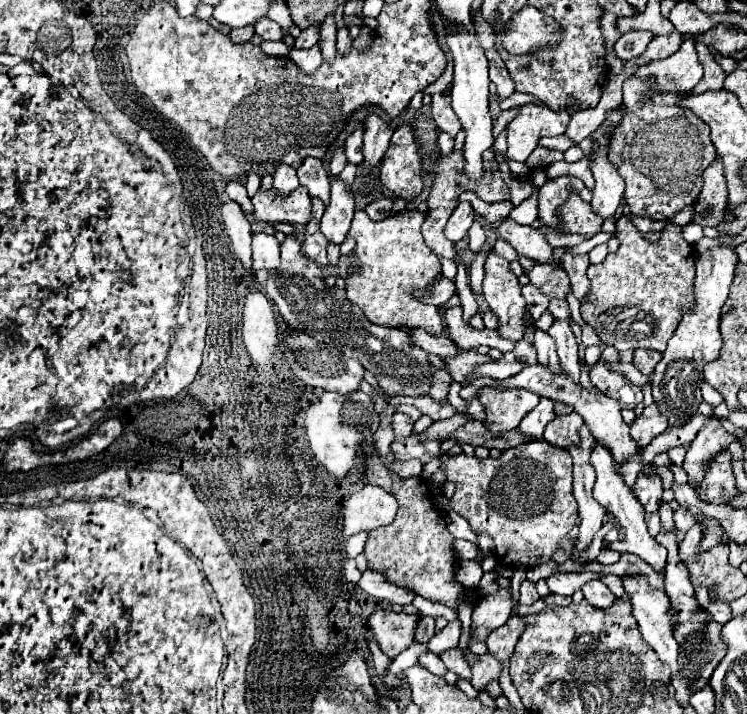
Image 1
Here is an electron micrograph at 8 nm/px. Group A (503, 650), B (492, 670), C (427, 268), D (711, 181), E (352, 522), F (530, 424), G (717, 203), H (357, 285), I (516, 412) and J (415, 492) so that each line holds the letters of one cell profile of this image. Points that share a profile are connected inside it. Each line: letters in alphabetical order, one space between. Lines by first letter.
A
B
C H
D G
E
F
I
J

